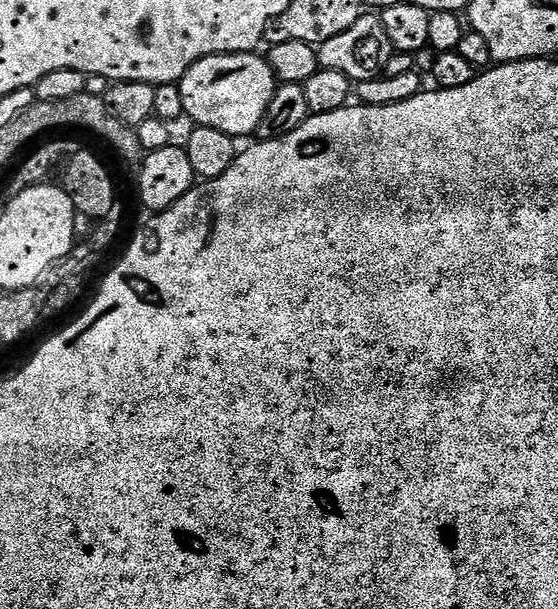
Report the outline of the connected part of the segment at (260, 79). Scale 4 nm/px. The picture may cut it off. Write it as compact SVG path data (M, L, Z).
M246 51L245 53L233 53L232 55L214 55L213 57L205 57L201 61L197 61L188 69L185 73L185 77L179 80L177 86L181 93L181 101L183 102L183 114L188 120L190 118L192 119L190 121L192 124L208 127L209 129L221 129L221 133L232 137L240 137L239 135L254 136L256 132L258 132L261 121L265 117L265 109L269 109L269 101L273 101L273 97L275 96L277 80L271 68L271 64L267 62L262 54L259 55L259 53Z

